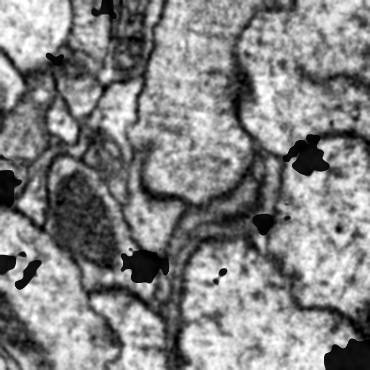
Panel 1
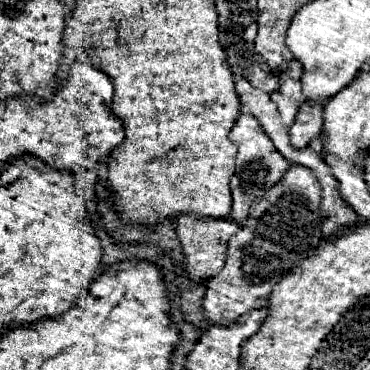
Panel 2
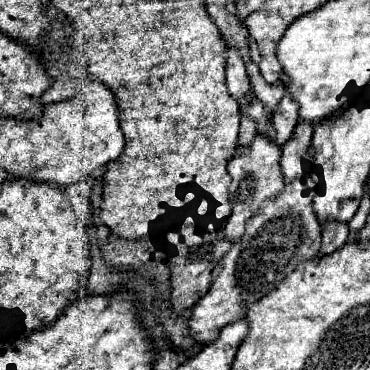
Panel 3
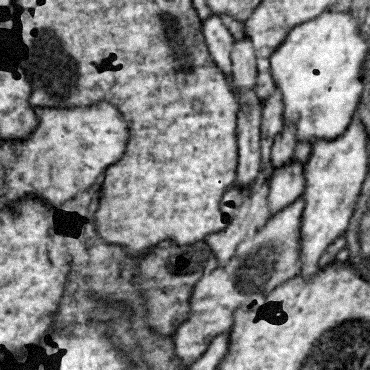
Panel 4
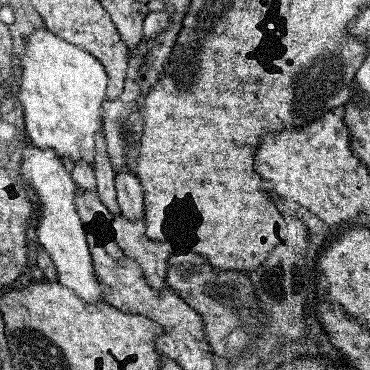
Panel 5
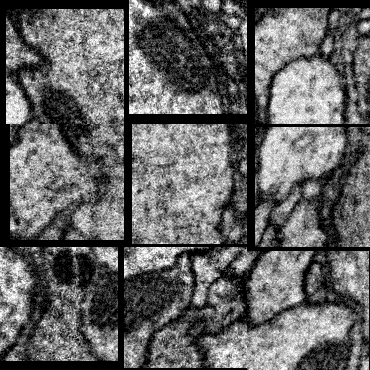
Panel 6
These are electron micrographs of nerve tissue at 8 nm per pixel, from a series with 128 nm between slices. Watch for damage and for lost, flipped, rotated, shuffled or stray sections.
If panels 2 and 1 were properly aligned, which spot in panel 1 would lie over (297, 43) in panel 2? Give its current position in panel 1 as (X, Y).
(72, 43)

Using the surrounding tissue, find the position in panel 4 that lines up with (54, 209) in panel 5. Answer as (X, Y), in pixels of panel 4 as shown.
(315, 209)

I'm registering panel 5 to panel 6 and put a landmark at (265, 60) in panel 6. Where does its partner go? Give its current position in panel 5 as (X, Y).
(111, 53)

